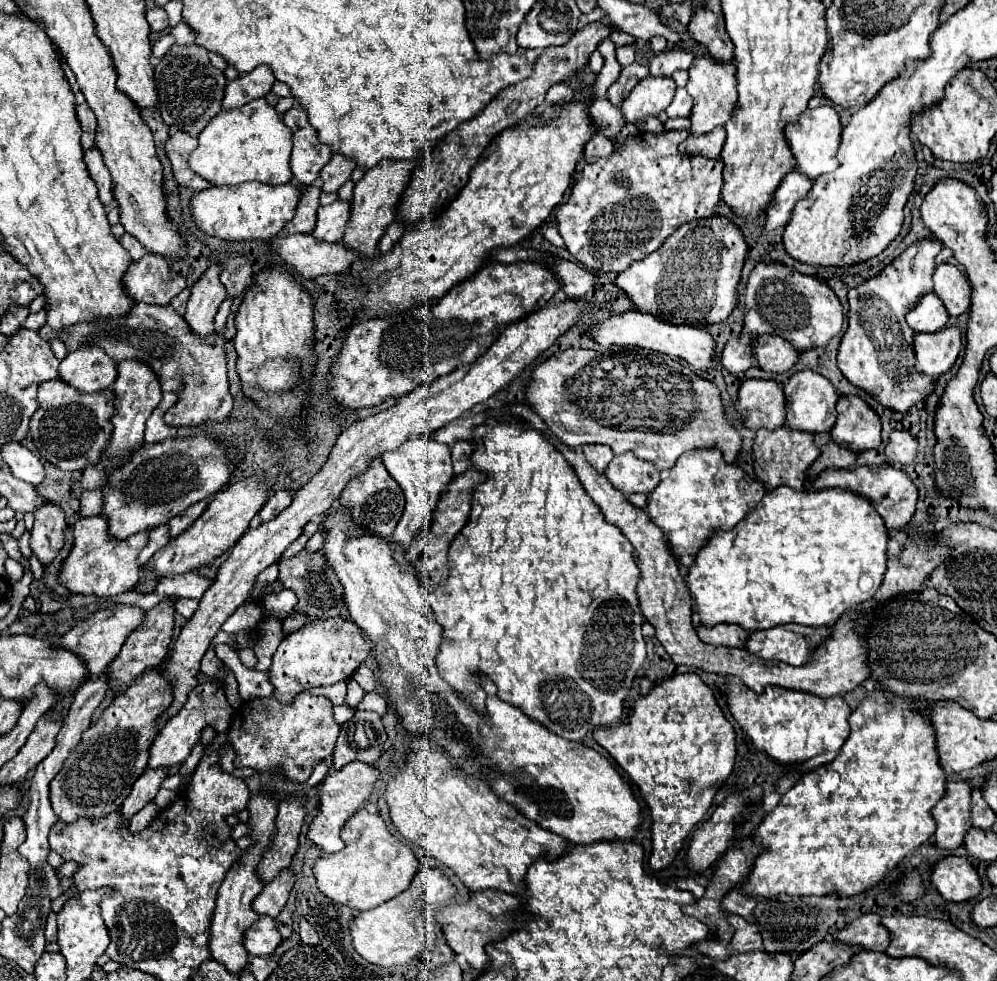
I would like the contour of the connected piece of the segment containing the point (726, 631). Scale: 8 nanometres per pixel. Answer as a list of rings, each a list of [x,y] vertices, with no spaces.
[[[721,623],[715,627],[697,625],[697,635],[699,635],[699,639],[703,639],[703,643],[709,643],[709,645],[739,647],[741,643],[745,645],[749,631],[743,631],[743,635],[741,635],[741,627],[735,627],[731,623]]]

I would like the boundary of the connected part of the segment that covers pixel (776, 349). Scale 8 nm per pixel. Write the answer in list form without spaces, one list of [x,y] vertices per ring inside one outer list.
[[[765,335],[757,337],[755,361],[761,365],[763,371],[785,373],[799,361],[799,351],[783,337]]]

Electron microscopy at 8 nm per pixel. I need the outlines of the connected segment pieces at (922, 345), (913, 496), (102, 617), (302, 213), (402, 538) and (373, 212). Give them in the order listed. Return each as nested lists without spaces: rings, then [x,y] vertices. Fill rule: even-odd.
[[[951,325],[937,333],[915,335],[915,367],[931,377],[947,373],[961,351],[961,331]]]
[[[891,465],[885,467],[857,467],[857,469],[833,469],[833,471],[823,471],[815,481],[813,481],[813,489],[821,491],[821,489],[847,489],[851,493],[863,495],[865,499],[871,501],[871,505],[877,509],[877,513],[883,517],[885,527],[891,529],[901,529],[907,527],[907,523],[911,521],[913,513],[915,513],[915,503],[917,503],[917,487],[911,481],[911,477],[903,471],[903,469],[895,469]]]
[[[115,605],[111,609],[103,609],[103,611],[91,613],[87,619],[81,619],[71,631],[67,631],[61,637],[61,643],[53,645],[53,647],[77,653],[77,657],[83,659],[83,663],[87,667],[89,679],[91,677],[99,677],[103,673],[103,669],[111,663],[111,659],[115,659],[115,655],[119,655],[129,631],[135,631],[143,623],[143,619],[145,619],[145,611],[141,607]]]
[[[309,185],[297,205],[297,213],[295,219],[289,221],[285,225],[287,235],[295,235],[295,233],[311,233],[315,229],[315,221],[317,221],[317,207],[319,207],[319,187]]]
[[[427,437],[409,439],[403,443],[397,451],[387,451],[381,455],[387,471],[393,475],[393,479],[401,485],[405,495],[405,511],[399,519],[393,535],[389,537],[397,545],[401,545],[405,551],[413,543],[413,539],[419,535],[419,531],[425,531],[431,525],[435,503],[439,503],[439,495],[443,495],[447,483],[453,479],[453,465],[451,465],[451,449],[443,443],[431,441]]]
[[[417,159],[413,161],[379,161],[375,167],[365,171],[365,177],[355,185],[353,195],[353,209],[351,209],[351,221],[345,229],[343,243],[351,249],[357,249],[363,259],[369,259],[375,255],[375,247],[385,233],[387,225],[395,221],[395,207],[399,205],[399,195],[403,193],[403,187],[407,187],[407,179],[411,179],[411,171],[415,169]]]

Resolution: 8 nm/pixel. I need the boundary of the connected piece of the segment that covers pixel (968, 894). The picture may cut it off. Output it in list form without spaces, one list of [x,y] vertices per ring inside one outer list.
[[[947,857],[933,867],[931,883],[947,901],[969,901],[981,893],[975,867],[963,857]]]

